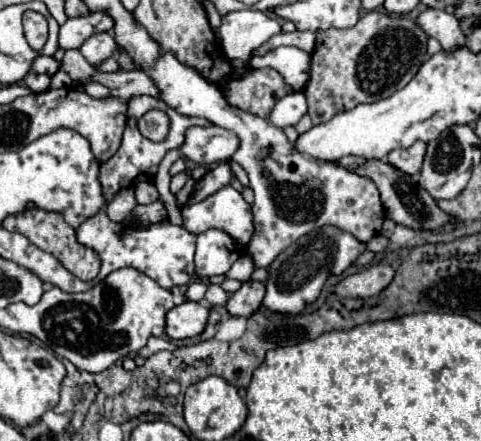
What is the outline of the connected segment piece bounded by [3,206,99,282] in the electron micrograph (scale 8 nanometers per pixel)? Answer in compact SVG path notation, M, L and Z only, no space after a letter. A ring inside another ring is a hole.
M29 206L25 212L21 214L15 214L15 216L7 216L7 220L3 222L3 228L7 228L9 232L19 232L23 234L25 238L29 238L37 248L53 254L71 274L75 274L77 278L85 280L85 282L91 282L97 274L99 274L99 256L95 250L83 246L77 242L77 234L75 230L65 224L63 216L59 214L53 214L53 212L43 212L43 210L37 210L33 206Z

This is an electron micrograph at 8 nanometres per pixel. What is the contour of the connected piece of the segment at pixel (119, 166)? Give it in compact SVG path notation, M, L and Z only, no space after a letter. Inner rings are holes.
M133 96L127 100L127 128L123 132L123 140L121 140L121 146L119 150L107 160L101 164L101 184L103 184L103 196L105 200L109 202L119 190L123 188L129 188L133 184L137 184L139 180L145 180L149 174L157 174L157 166L159 162L163 160L165 152L171 150L171 148L179 148L179 144L183 144L183 132L189 128L189 126L209 126L211 122L205 120L205 118L191 118L191 116L183 116L179 112L171 112L171 108L167 108L167 104L163 104L161 100L153 98L153 96ZM149 110L163 110L169 120L171 120L171 128L169 128L169 134L163 142L155 144L147 138L141 136L141 132L137 130L137 120L149 112Z

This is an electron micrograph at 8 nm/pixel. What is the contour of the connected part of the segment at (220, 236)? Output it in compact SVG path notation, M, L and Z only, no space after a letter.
M205 230L197 236L195 252L195 274L209 278L213 274L225 274L235 260L243 254L241 244L223 230Z

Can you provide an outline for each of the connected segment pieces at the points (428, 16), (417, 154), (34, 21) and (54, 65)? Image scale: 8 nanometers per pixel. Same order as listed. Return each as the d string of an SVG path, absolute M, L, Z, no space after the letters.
M425 8L417 16L417 24L427 32L427 36L437 38L447 52L465 46L465 34L459 28L459 20L445 10Z
M415 142L409 148L395 148L389 152L387 162L393 164L395 168L399 168L405 174L417 174L421 170L423 164L423 156L425 156L425 146L423 142Z
M27 10L23 14L23 30L25 30L25 38L33 50L43 48L43 44L47 42L47 20L43 14Z
M39 56L39 58L33 60L31 70L37 72L37 74L49 74L49 76L53 76L59 70L59 66L61 64L53 56Z

